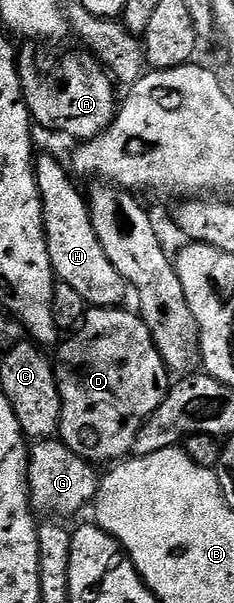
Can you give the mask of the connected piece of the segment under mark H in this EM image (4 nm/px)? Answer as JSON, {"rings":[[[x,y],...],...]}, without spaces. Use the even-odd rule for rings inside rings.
{"rings":[[[38,153],[33,171],[41,197],[47,252],[51,256],[54,275],[77,291],[86,307],[120,307],[125,294],[127,298],[125,281],[119,276],[115,264],[107,260],[107,252],[103,252],[103,244],[99,244],[99,236],[95,236],[86,195],[83,190],[81,194],[80,188],[73,183],[75,178],[70,167],[66,163],[64,166],[53,154]]]}

